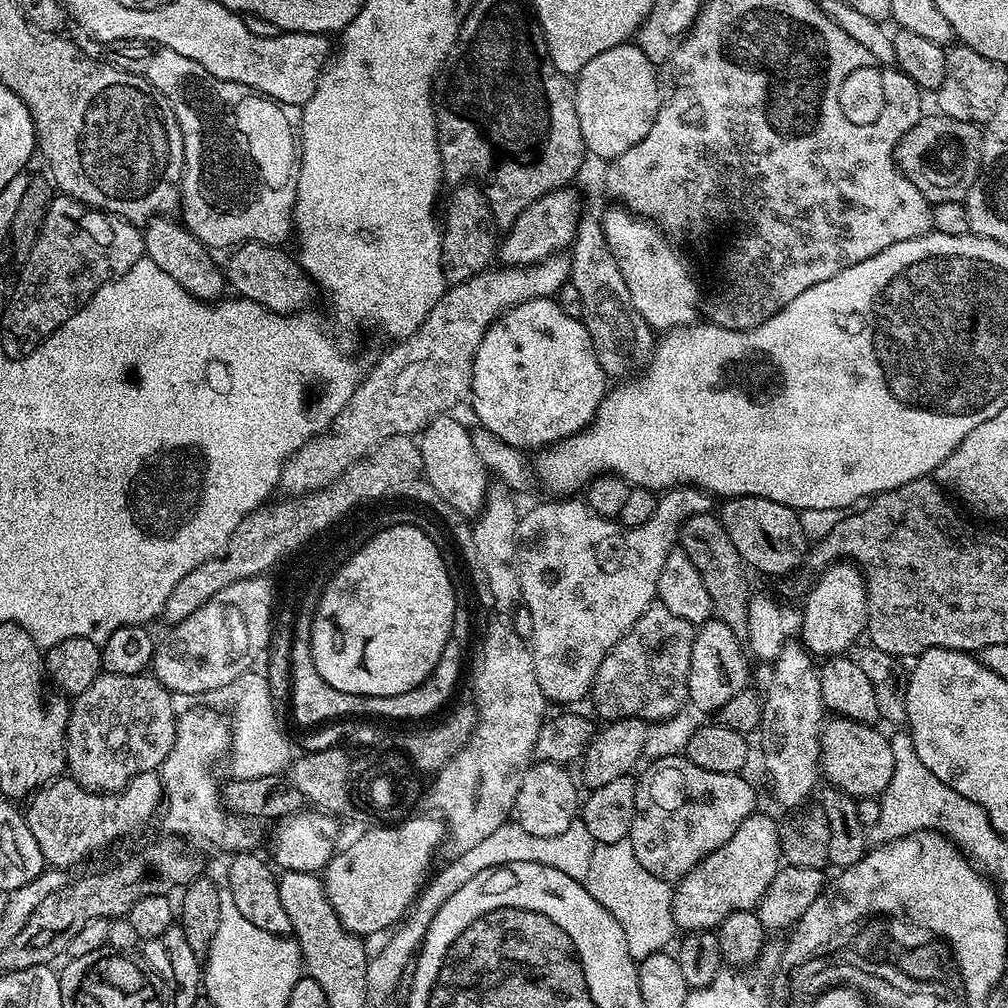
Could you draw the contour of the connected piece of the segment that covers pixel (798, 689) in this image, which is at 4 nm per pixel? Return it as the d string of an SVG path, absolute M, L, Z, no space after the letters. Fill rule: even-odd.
M790 642L778 654L771 665L772 681L768 684L768 693L763 693L762 718L758 729L760 752L764 755L764 768L768 771L768 780L772 783L772 796L784 807L784 810L795 810L807 803L808 796L817 791L822 780L820 770L820 730L824 727L826 709L822 702L820 673L817 661L806 651L803 643Z

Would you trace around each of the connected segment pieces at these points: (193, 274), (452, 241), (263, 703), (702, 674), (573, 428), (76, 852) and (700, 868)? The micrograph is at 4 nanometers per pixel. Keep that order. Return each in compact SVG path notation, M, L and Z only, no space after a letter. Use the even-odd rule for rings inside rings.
M155 216L153 220L143 225L144 234L144 254L147 259L154 262L154 266L166 270L182 290L186 290L194 298L215 302L225 295L226 281L224 279L224 269L218 263L213 253L206 245L185 228L179 219L168 216Z
M466 182L457 185L452 192L440 237L440 265L448 286L466 282L485 271L498 252L498 232L483 189Z
M249 670L236 681L236 724L231 725L232 741L230 760L231 775L238 779L266 778L279 776L289 771L294 760L292 744L280 729L276 717L276 704L272 701L272 684L257 670Z
M713 618L699 625L690 654L688 699L691 707L696 707L700 712L719 713L720 708L734 698L734 694L749 687L747 659L749 657L742 647L741 637L736 636L726 622Z
M536 296L532 300L527 300L521 304L516 304L513 308L509 308L499 318L492 323L486 330L486 334L482 338L482 342L476 351L474 358L474 370L472 371L472 391L470 393L470 405L476 411L479 427L490 430L490 434L494 434L498 438L502 438L502 442L506 442L510 446L521 450L539 450L558 443L560 440L570 438L574 434L578 434L587 426L596 416L598 406L605 398L606 377L602 366L596 357L596 351L592 345L590 334L586 330L583 319L580 316L571 316L566 314L566 310L562 310L559 299L549 298L547 296Z
M143 772L135 776L120 792L91 792L71 778L57 778L50 784L33 792L27 801L26 819L38 850L42 850L45 861L53 869L69 870L80 864L91 852L120 840L123 836L132 836L152 815L159 813L164 799L164 787L156 772Z
M757 810L734 830L734 838L714 850L694 870L675 885L672 894L673 922L677 929L702 932L719 929L720 923L735 912L750 912L759 904L766 886L782 867L780 826Z

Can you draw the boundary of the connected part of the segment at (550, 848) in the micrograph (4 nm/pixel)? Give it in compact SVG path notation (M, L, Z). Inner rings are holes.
M509 822L498 826L494 834L482 838L478 846L470 846L470 850L459 853L440 873L433 875L427 881L426 887L416 897L416 903L408 909L407 916L395 925L387 933L388 941L384 944L384 992L392 995L400 978L409 971L414 957L420 951L420 945L424 943L430 922L434 922L434 914L442 910L443 904L450 899L455 892L466 886L470 878L474 878L483 872L490 872L494 868L500 868L503 864L514 862L538 862L542 866L554 866L554 870L562 870L562 874L570 874L570 878L584 882L589 873L591 855L594 854L596 841L590 838L590 830L586 830L583 822L577 822L570 826L560 836L554 838L538 838L538 834L529 834L522 830L522 826L515 822Z

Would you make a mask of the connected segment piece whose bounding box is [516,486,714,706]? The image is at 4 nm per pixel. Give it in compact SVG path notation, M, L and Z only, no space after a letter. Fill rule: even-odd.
M677 486L667 489L659 497L656 513L650 522L642 522L642 526L637 528L627 528L622 523L607 516L594 514L590 506L580 498L548 498L545 504L536 504L529 512L525 511L520 517L518 526L518 538L516 539L516 570L520 573L520 595L522 597L523 607L528 607L528 616L532 619L532 636L530 635L530 647L532 650L532 661L534 662L534 674L538 674L538 686L542 686L542 694L545 701L560 706L576 706L580 699L587 697L592 690L592 683L598 674L598 666L602 666L602 658L614 645L626 635L634 626L634 622L640 617L646 609L651 608L657 599L656 587L658 578L662 574L662 566L666 566L666 558L677 547L680 539L680 528L689 516L697 516L700 512L711 513L713 511L712 503L714 497L712 493L705 492L702 488L691 486Z

